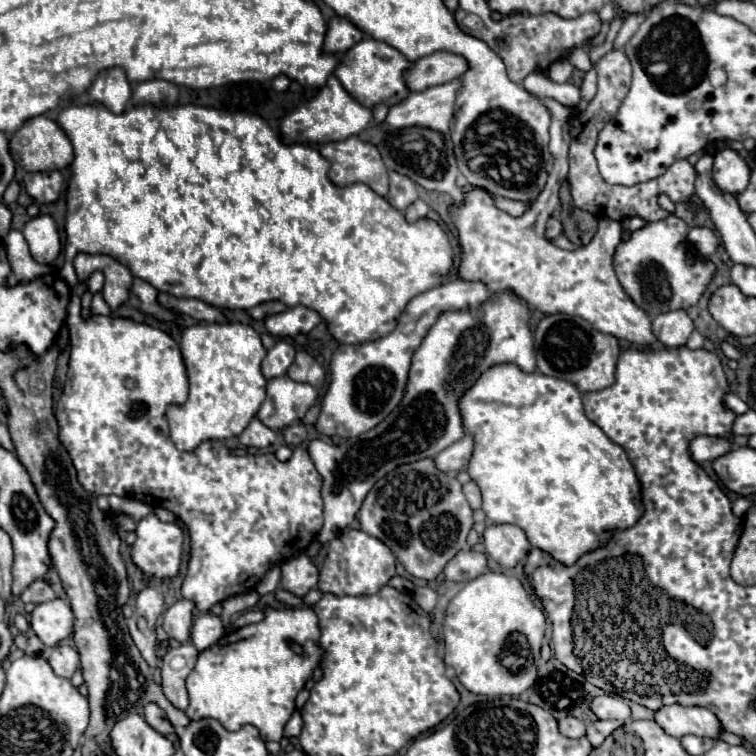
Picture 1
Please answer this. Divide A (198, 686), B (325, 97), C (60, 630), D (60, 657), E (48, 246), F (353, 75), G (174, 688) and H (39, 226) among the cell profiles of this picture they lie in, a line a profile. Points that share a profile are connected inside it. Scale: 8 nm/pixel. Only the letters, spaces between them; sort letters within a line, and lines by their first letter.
A
B
C
D
E H
F
G

